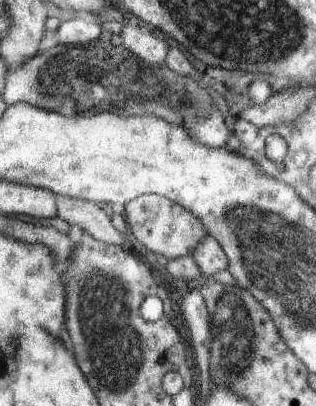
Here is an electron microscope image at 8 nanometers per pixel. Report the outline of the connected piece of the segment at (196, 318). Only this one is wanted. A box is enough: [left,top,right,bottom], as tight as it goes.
[182,284,211,373]

